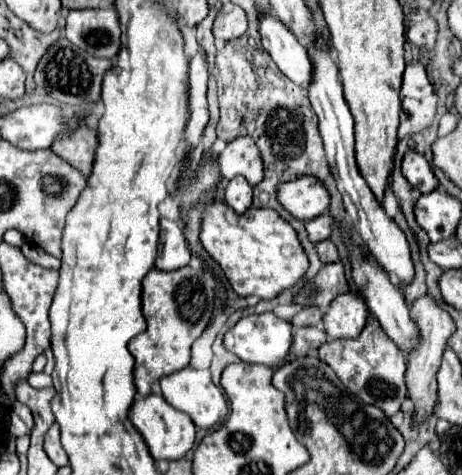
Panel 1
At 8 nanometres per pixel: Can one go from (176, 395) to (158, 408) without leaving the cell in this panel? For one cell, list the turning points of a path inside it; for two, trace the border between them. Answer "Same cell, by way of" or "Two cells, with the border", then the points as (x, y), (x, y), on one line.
Two cells, with the border (159, 392), (172, 407), (188, 414), (198, 429)

